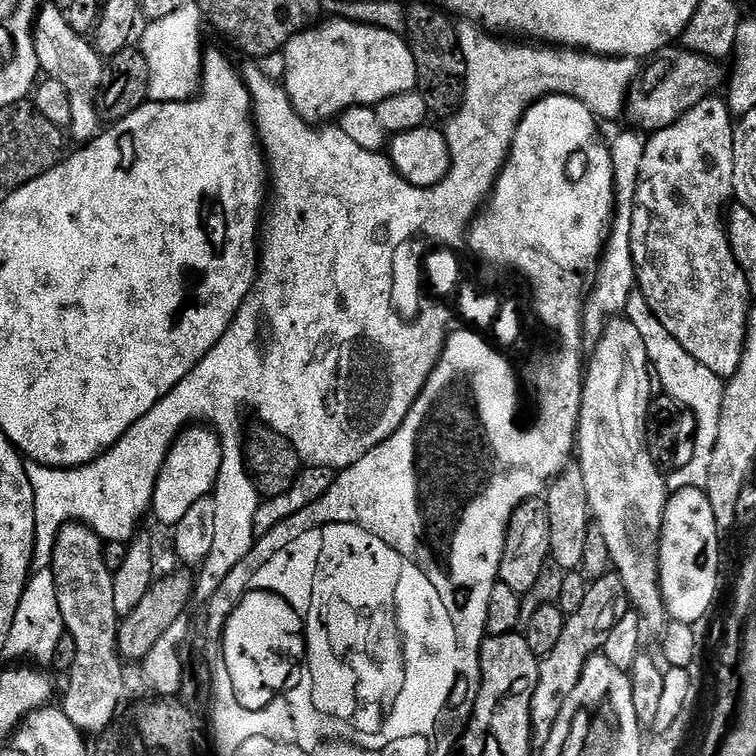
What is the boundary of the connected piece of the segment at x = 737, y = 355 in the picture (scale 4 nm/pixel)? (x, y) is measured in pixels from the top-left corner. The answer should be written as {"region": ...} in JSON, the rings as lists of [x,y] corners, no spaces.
{"region":[[[706,96],[675,123],[653,131],[651,136],[643,145],[636,211],[633,214],[632,250],[638,286],[648,296],[657,316],[666,321],[669,331],[683,347],[717,375],[731,378],[744,357],[750,315],[747,310],[750,295],[748,277],[732,253],[726,227],[726,204],[736,191],[734,117],[723,97]]]}

